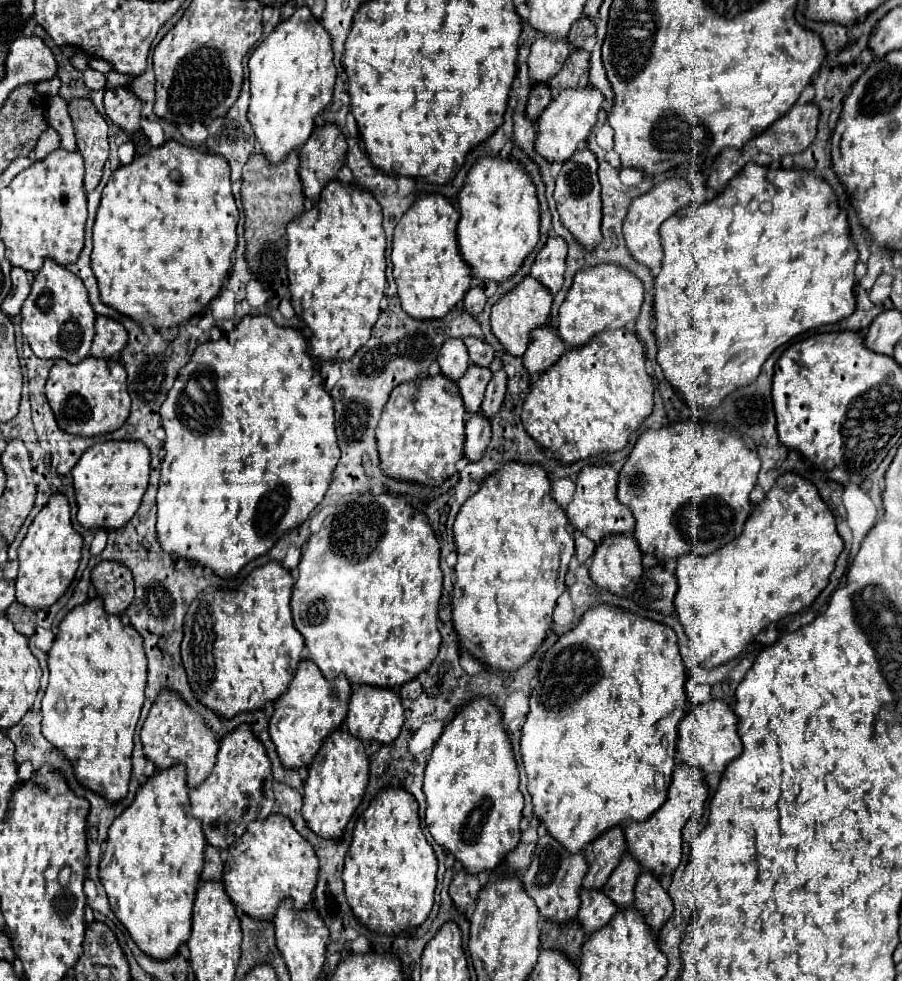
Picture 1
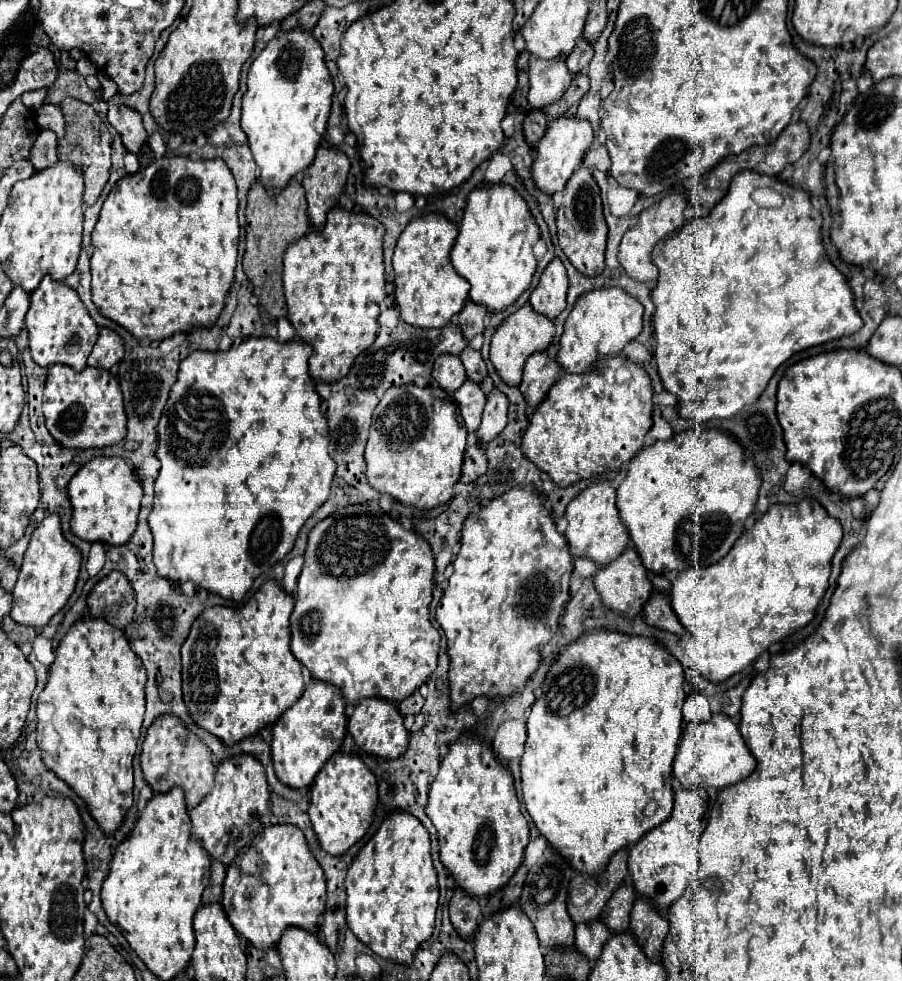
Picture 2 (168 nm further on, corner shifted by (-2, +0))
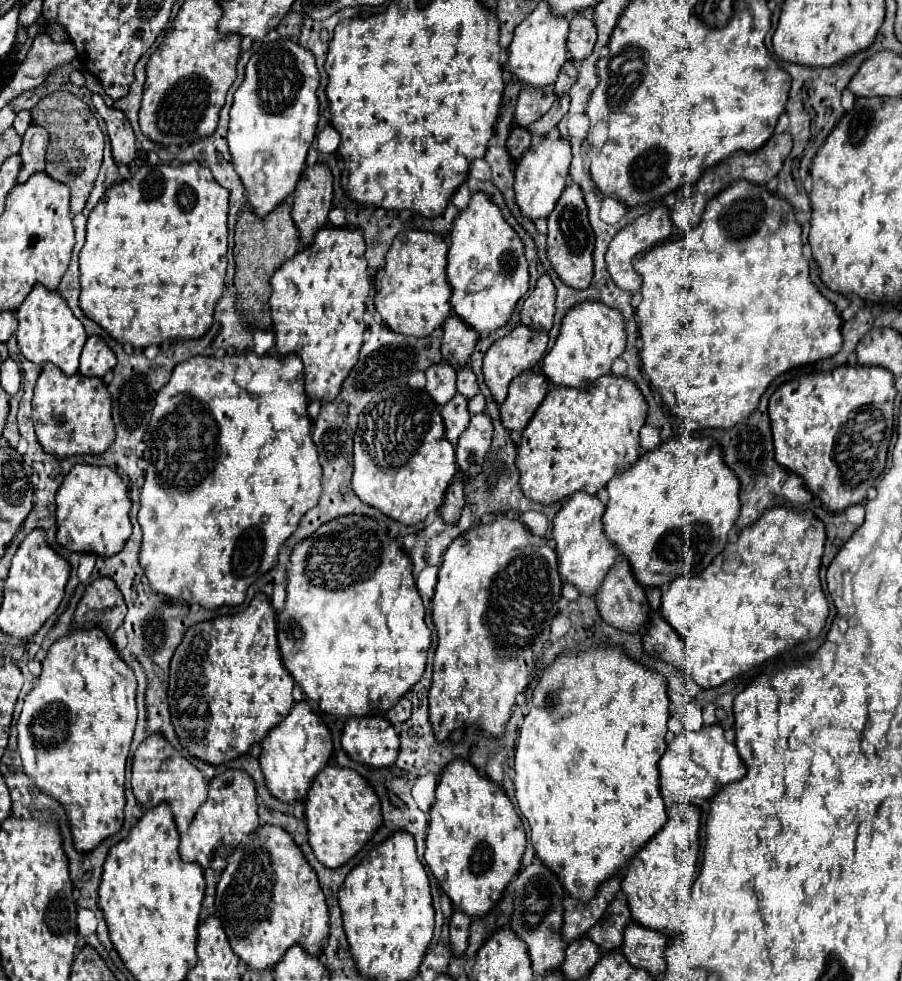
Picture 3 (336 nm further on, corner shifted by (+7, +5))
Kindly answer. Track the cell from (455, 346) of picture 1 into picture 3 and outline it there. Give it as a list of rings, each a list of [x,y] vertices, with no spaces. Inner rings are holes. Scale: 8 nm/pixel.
[[[436,364],[426,372],[426,392],[432,396],[432,400],[438,406],[444,406],[444,402],[450,402],[456,394],[456,372],[452,366]]]

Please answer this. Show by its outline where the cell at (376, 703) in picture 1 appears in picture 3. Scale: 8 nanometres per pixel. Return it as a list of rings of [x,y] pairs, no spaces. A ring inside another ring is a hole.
[[[380,716],[350,718],[342,732],[344,752],[372,768],[390,768],[400,752],[400,738],[392,724]]]

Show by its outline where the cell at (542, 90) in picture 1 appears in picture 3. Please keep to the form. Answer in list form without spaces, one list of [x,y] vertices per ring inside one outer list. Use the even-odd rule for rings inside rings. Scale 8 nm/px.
[[[516,126],[516,128],[510,132],[510,136],[508,136],[506,150],[508,150],[510,158],[512,158],[514,162],[518,162],[518,160],[524,156],[524,152],[530,148],[530,144],[532,144],[532,136],[530,136],[530,132],[524,130],[524,128],[518,128],[518,126]]]

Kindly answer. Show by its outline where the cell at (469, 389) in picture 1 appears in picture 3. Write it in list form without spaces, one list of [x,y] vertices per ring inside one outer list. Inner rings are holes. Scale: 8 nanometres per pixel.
[[[458,394],[440,408],[442,420],[444,420],[444,428],[446,428],[446,438],[450,444],[456,446],[460,434],[468,428],[470,422],[470,414],[468,414],[468,400],[460,398]]]

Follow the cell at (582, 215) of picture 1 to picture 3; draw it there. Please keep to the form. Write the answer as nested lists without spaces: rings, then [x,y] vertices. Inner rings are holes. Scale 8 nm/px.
[[[570,184],[560,196],[554,212],[548,218],[548,250],[546,258],[556,270],[558,278],[576,290],[584,290],[592,280],[592,250],[594,250],[594,232],[588,222],[588,208],[584,204],[582,190],[576,184]]]

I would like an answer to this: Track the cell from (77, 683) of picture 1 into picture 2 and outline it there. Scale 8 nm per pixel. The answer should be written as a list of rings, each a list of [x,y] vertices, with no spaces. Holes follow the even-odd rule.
[[[77,619],[55,649],[49,679],[37,699],[37,743],[45,765],[55,771],[87,803],[105,833],[113,833],[133,803],[133,755],[145,713],[145,667],[133,653],[125,633],[105,619]]]

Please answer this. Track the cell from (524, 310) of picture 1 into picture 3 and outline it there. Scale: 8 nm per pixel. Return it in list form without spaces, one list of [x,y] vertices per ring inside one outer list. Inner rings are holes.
[[[520,324],[508,336],[504,336],[502,340],[498,340],[490,346],[490,350],[484,356],[484,382],[490,388],[496,404],[502,404],[506,400],[508,386],[516,376],[532,370],[542,360],[542,356],[546,352],[546,344],[548,344],[548,334],[540,334],[538,330],[532,330],[532,328],[526,328],[524,324]]]

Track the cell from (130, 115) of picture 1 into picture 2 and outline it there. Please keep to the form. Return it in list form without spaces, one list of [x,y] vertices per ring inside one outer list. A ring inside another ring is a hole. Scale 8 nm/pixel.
[[[111,105],[109,113],[107,113],[107,119],[119,131],[127,151],[137,153],[141,149],[141,145],[145,143],[145,139],[147,139],[147,131],[143,127],[141,115],[137,111],[133,111],[131,107]]]

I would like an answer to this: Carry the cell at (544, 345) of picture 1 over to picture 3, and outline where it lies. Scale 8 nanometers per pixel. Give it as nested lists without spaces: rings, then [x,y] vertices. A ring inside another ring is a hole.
[[[530,370],[528,374],[520,374],[520,378],[514,378],[508,390],[508,398],[500,406],[502,426],[508,432],[522,432],[534,416],[540,402],[544,400],[546,392],[548,380],[536,370]]]

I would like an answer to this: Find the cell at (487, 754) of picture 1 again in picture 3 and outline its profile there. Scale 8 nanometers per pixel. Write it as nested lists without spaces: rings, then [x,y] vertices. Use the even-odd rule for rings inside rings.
[[[450,762],[436,786],[436,804],[430,810],[428,838],[426,838],[426,862],[436,876],[440,890],[452,900],[452,906],[470,918],[486,916],[504,896],[506,886],[522,866],[522,854],[526,850],[526,832],[522,820],[512,806],[510,798],[490,778],[482,778],[478,770],[464,762]]]

